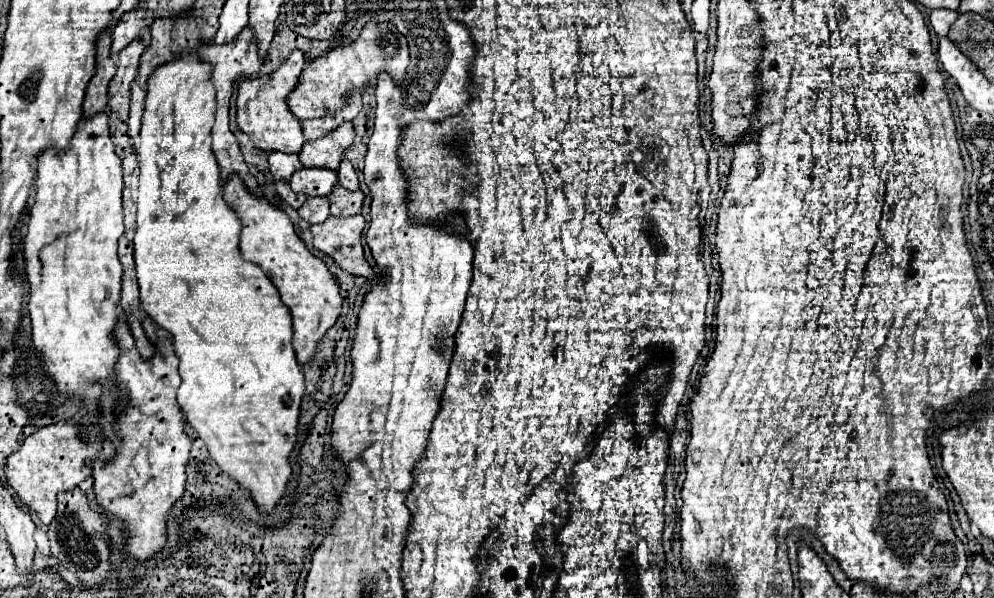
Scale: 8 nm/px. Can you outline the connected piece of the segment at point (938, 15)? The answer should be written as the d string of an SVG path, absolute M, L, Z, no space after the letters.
M932 9L932 13L930 13L930 25L936 31L936 35L948 35L948 29L956 21L956 17L958 17L958 11Z

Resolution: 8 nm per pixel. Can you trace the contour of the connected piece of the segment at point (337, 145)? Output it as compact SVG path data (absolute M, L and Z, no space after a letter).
M342 123L336 131L320 139L304 141L298 157L306 167L328 167L336 171L338 163L344 157L344 151L352 145L352 141L354 141L352 123Z

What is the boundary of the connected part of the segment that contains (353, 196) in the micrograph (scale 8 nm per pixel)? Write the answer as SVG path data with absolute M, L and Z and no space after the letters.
M336 185L328 197L330 201L330 213L336 217L350 217L350 215L358 215L362 201L364 201L364 193L358 191L348 191L340 185Z

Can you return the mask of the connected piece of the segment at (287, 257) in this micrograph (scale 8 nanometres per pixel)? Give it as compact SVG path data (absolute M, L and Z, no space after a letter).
M232 173L230 181L226 181L224 185L224 199L242 219L242 235L240 235L242 257L258 265L266 273L266 277L280 291L282 303L290 309L294 325L292 345L296 351L296 361L304 365L312 359L316 345L326 333L326 329L330 329L340 317L342 297L338 283L324 265L324 261L314 257L300 241L290 223L290 217L284 211L270 205L264 197L252 195L236 173Z

